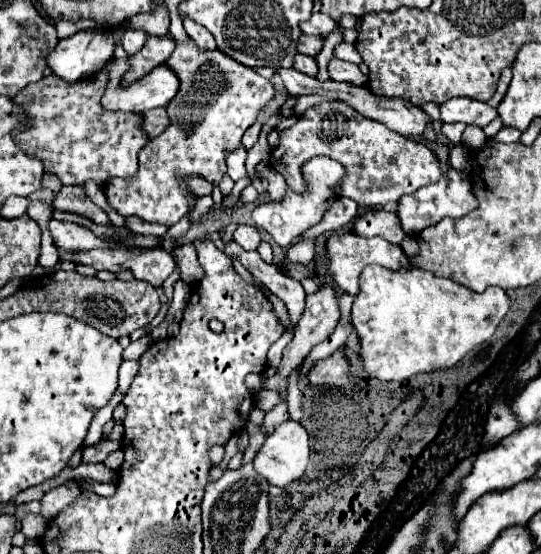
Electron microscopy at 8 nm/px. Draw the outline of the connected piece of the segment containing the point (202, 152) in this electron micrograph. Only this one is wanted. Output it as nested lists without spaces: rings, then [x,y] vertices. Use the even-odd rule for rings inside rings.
[[[188,42],[186,46],[178,44],[172,56],[166,60],[166,64],[180,76],[180,92],[166,106],[170,126],[166,128],[166,132],[152,138],[140,150],[138,172],[128,180],[108,180],[108,184],[104,186],[104,194],[108,204],[118,214],[122,216],[134,214],[144,222],[164,224],[170,228],[188,212],[188,200],[194,198],[194,194],[188,190],[184,182],[186,174],[202,174],[208,182],[218,184],[220,178],[226,174],[224,152],[240,146],[242,134],[256,122],[256,112],[268,104],[268,100],[274,96],[274,88],[270,80],[262,78],[252,68],[246,68],[228,56],[222,56],[222,52],[212,52],[212,56],[208,56],[208,52],[200,52],[192,42]]]

